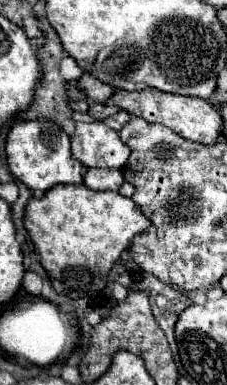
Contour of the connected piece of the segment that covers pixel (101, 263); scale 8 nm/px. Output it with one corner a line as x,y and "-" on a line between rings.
85,184
57,186
41,198
33,196
25,206
23,222
55,292
69,298
101,292
121,252
129,248
135,234
145,232
149,226
149,220
131,198
119,192
95,192

